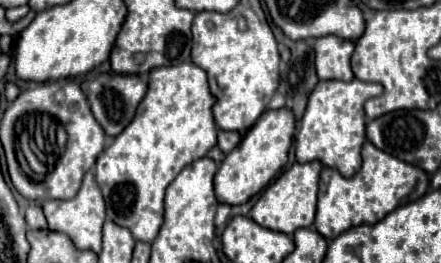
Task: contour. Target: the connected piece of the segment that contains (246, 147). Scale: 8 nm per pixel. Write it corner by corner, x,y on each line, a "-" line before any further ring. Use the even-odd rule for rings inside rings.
287,108
263,112
257,118
257,122
249,128
245,138
221,162
221,166
213,178
217,202
229,204
229,206
239,206
239,204
245,204
259,190
263,190
269,184
269,180
287,162
287,152
291,146
293,132
295,132
295,118

